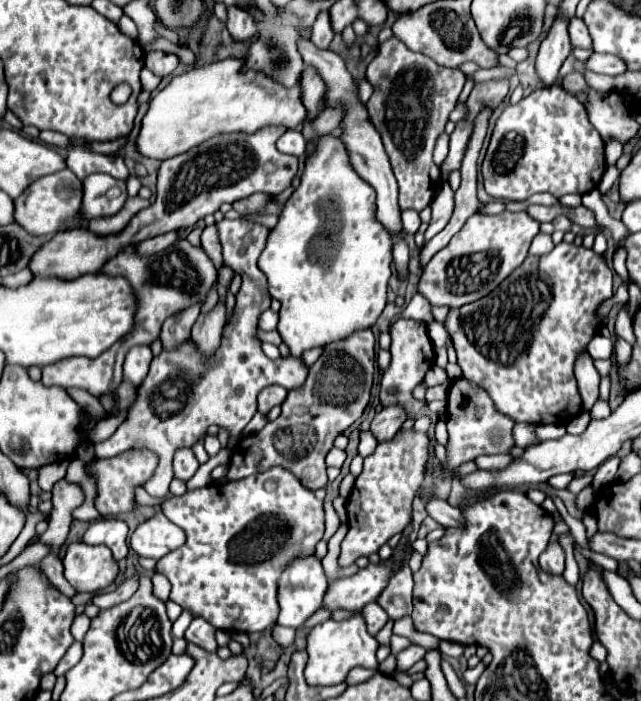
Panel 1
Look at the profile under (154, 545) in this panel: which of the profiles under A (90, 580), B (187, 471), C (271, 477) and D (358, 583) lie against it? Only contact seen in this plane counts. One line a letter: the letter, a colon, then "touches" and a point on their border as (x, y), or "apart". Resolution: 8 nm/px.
A: apart
B: apart
C: touches (176, 525)
D: apart

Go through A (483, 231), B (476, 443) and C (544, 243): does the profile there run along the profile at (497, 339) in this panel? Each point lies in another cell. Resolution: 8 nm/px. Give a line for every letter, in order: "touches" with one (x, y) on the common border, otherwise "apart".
A: touches (494, 288)
B: touches (490, 397)
C: touches (542, 255)

